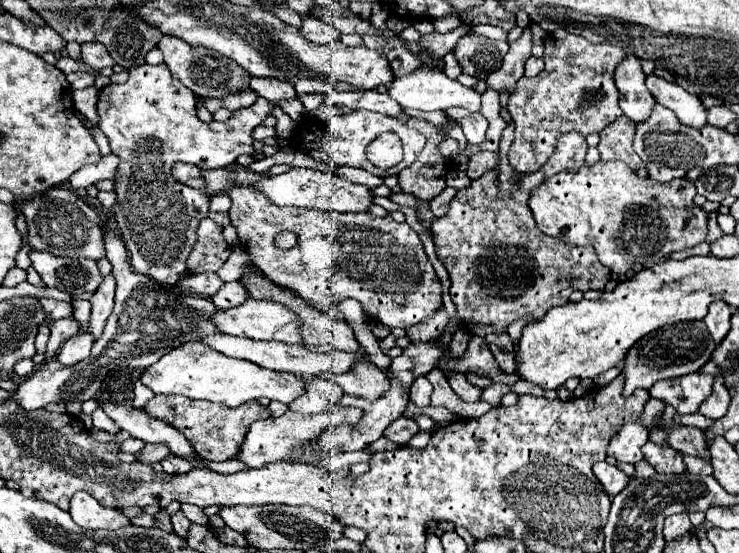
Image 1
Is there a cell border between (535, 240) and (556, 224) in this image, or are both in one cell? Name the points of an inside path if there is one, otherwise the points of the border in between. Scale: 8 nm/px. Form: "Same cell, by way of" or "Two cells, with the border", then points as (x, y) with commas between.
Two cells, with the border (532, 193), (529, 206), (540, 231), (543, 231), (546, 235), (559, 237), (574, 245), (590, 246)

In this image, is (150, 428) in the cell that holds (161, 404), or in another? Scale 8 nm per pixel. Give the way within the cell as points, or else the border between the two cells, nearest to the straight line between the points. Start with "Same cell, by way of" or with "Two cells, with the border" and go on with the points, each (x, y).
Two cells, with the border (139, 408), (145, 414), (151, 415), (151, 418), (169, 423), (178, 431), (181, 431), (186, 436), (186, 439), (189, 440)

